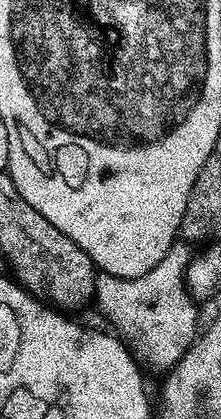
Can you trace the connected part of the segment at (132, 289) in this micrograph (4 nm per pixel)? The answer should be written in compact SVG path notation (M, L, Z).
M176 243L165 251L165 259L153 267L153 271L145 271L145 275L136 277L118 277L102 271L95 274L95 295L94 300L99 301L103 308L103 313L111 321L116 321L119 325L124 325L127 329L132 329L139 336L139 341L143 344L143 349L147 352L147 357L162 371L170 371L180 359L189 352L191 344L197 339L200 332L199 309L193 300L189 288L189 270L193 249L190 244Z

